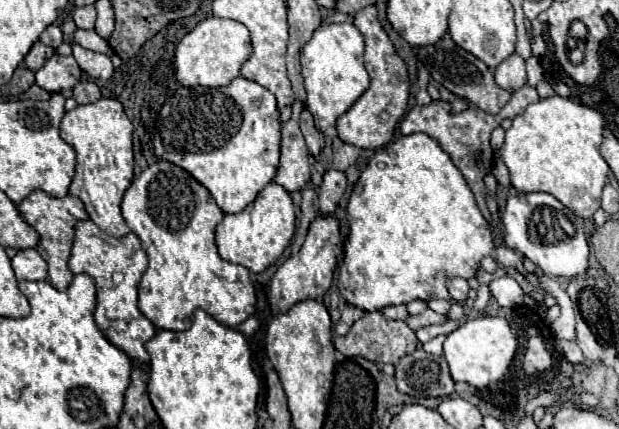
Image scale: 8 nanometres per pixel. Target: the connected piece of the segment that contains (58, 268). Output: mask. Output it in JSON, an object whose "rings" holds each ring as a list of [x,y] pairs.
{"rings":[[[33,191],[27,199],[23,199],[19,203],[19,211],[21,211],[23,219],[29,225],[33,225],[33,229],[41,235],[41,241],[37,245],[37,253],[49,265],[49,281],[53,283],[55,289],[65,291],[73,281],[73,273],[69,271],[67,263],[69,263],[69,257],[71,257],[71,245],[73,245],[73,237],[75,237],[75,223],[89,219],[81,199],[73,197],[73,195],[65,195],[65,197],[57,199],[57,197],[49,197],[43,191]]]}

